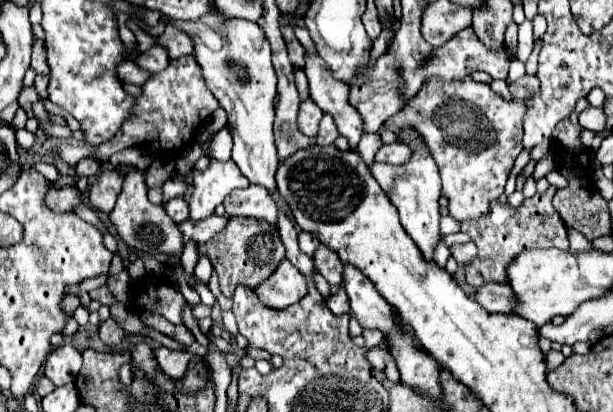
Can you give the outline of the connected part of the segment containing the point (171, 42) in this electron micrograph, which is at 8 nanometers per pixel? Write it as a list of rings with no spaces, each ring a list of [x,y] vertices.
[[[168,25],[166,31],[160,37],[156,37],[156,45],[166,47],[170,51],[170,59],[178,59],[180,55],[190,55],[192,51],[192,39],[172,25]]]

